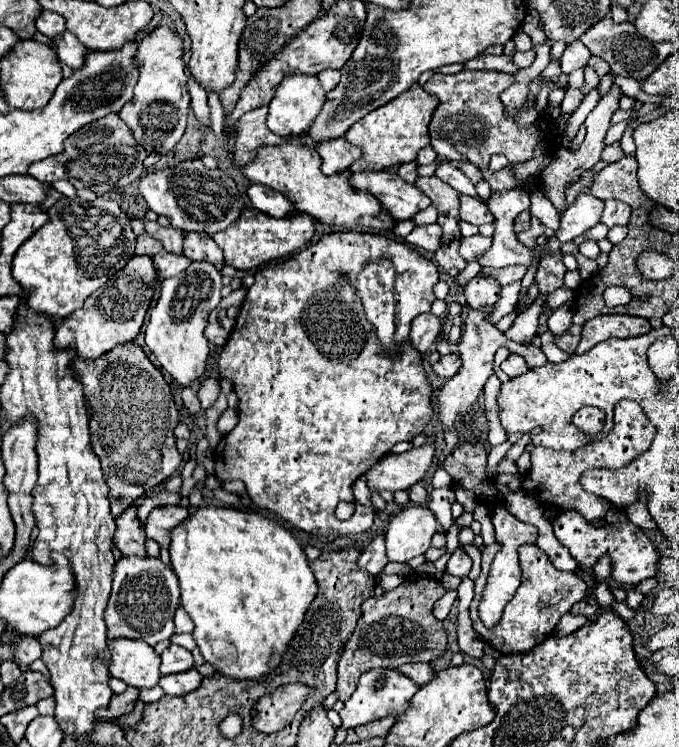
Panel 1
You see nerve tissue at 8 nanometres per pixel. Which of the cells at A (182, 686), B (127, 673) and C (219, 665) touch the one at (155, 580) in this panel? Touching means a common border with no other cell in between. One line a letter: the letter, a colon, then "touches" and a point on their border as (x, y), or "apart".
A: apart
B: touches (133, 639)
C: touches (178, 583)

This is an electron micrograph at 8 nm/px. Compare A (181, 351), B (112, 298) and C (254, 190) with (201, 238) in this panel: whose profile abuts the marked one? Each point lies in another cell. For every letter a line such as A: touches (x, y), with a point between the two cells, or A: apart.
A: touches (204, 260)
B: apart
C: apart

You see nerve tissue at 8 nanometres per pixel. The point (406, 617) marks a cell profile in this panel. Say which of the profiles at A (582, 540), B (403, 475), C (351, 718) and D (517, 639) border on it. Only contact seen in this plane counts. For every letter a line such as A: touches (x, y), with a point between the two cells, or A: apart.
A: apart
B: apart
C: touches (363, 674)
D: apart

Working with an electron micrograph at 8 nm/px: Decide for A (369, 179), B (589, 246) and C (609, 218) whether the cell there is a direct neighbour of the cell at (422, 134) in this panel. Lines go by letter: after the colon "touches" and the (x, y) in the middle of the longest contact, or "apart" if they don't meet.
A: touches (373, 171)
B: apart
C: apart

